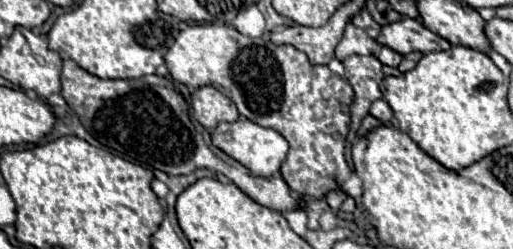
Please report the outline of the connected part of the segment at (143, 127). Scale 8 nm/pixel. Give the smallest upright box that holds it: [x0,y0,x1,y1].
[61,61,301,213]

